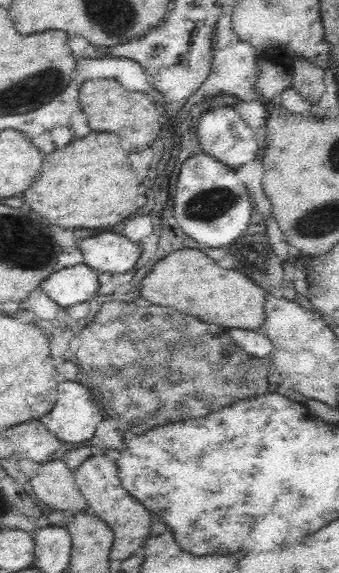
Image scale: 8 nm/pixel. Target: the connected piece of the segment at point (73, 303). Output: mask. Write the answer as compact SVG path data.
M80 264L56 270L39 287L61 308L78 309L92 300L99 285L96 272L88 265Z

